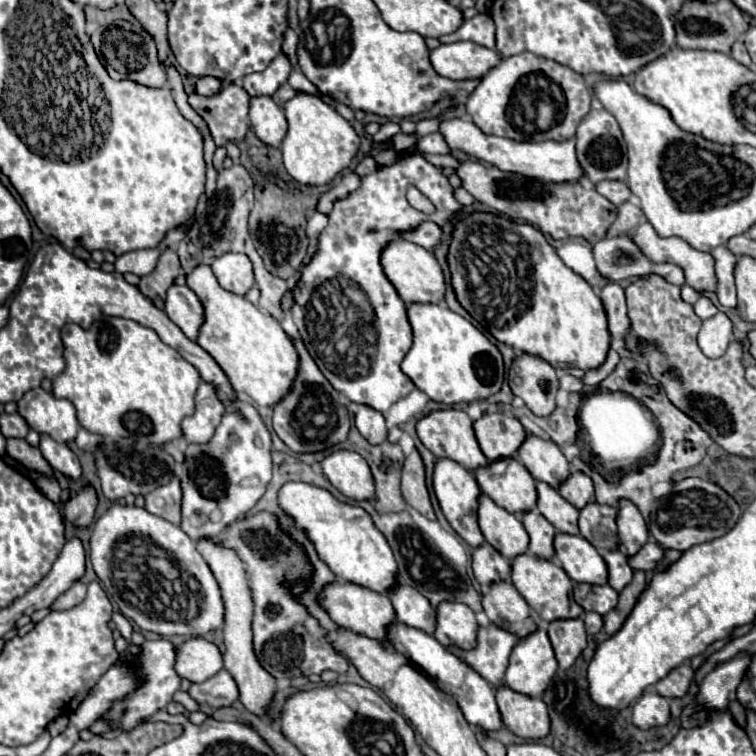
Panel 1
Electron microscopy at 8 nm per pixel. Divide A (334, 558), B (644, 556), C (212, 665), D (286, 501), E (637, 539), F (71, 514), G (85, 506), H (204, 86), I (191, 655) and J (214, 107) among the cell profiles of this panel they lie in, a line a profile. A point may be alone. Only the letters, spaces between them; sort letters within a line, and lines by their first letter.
A D
B
C I
E
F G
H
J

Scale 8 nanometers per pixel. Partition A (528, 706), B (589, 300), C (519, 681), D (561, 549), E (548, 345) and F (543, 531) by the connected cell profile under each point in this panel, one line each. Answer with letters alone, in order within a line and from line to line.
A
B E
C
D
F

